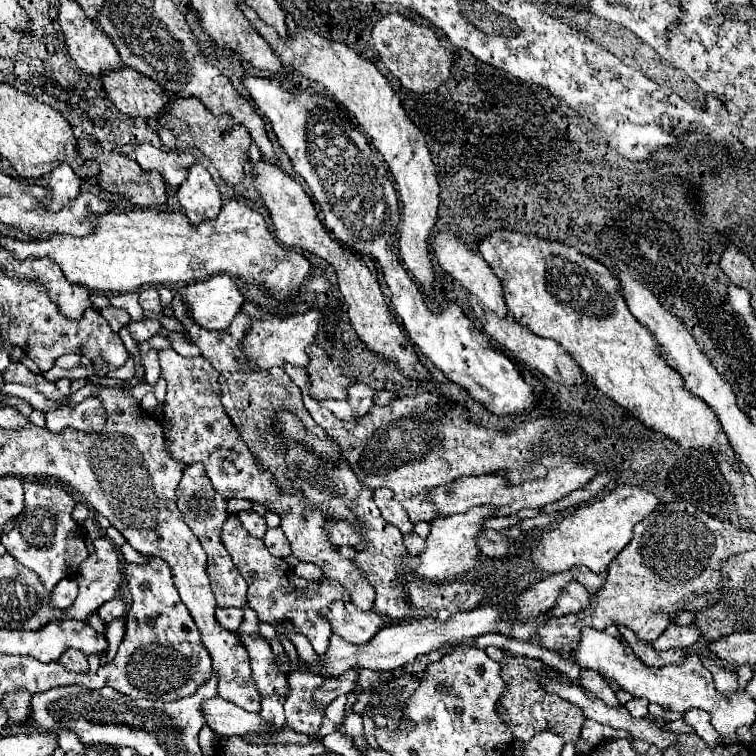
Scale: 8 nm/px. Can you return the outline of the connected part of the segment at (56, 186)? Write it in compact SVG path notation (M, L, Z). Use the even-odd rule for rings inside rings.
M60 164L48 180L48 188L52 190L52 202L48 208L52 212L58 212L68 206L68 202L80 194L80 186L82 180L74 174L74 170L68 164Z

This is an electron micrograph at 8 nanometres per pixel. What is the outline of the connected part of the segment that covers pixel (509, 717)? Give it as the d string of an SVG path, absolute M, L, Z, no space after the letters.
M488 646L486 652L496 662L504 662L506 694L502 696L498 704L498 714L500 714L500 720L504 720L504 724L510 728L514 738L520 742L528 742L532 736L550 730L562 736L564 744L570 744L570 742L576 744L586 716L584 712L580 712L580 708L576 708L576 704L568 704L566 700L560 700L560 696L552 696L544 692L544 686L540 684L540 680L536 680L536 672L544 672L546 664L528 656L510 654L508 650L500 650L494 646Z

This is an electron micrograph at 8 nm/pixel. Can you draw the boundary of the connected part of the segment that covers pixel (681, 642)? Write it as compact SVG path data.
M668 626L650 646L656 648L656 652L670 650L670 648L688 648L696 644L700 638L700 632L694 626Z

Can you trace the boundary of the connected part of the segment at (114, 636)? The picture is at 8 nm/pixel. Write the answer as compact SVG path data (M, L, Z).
M118 618L106 626L106 640L108 640L108 652L106 652L106 662L116 656L116 650L124 638L124 618Z

